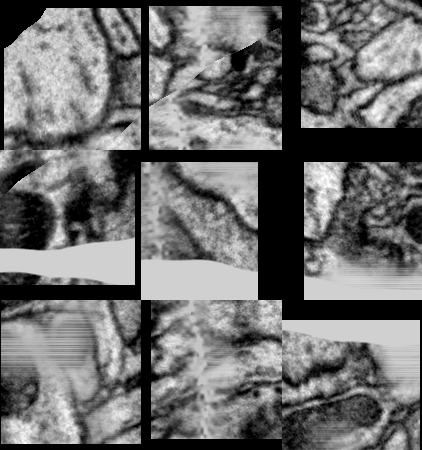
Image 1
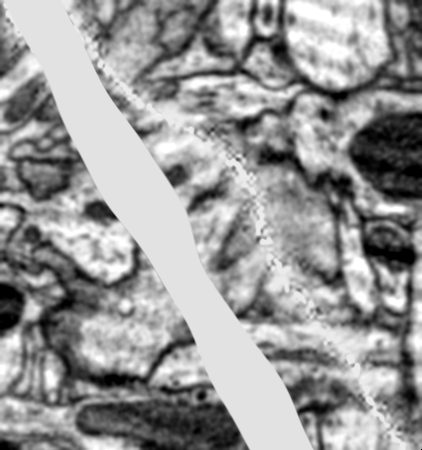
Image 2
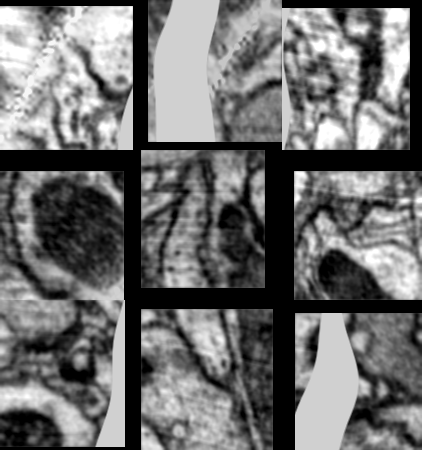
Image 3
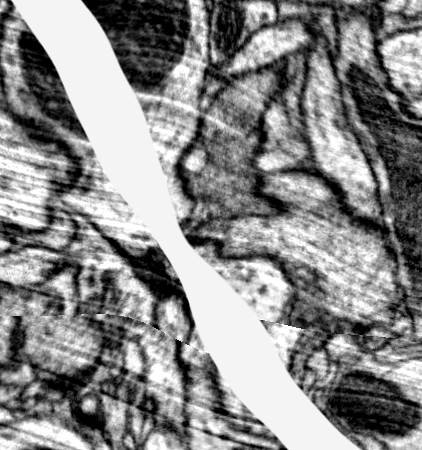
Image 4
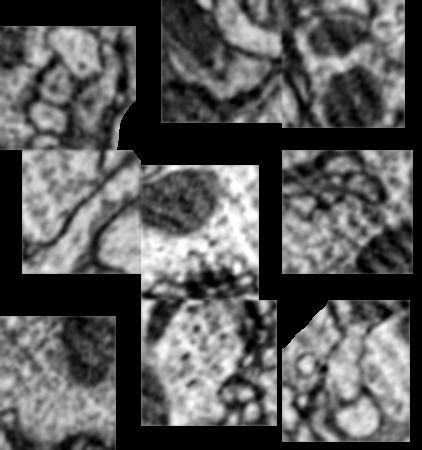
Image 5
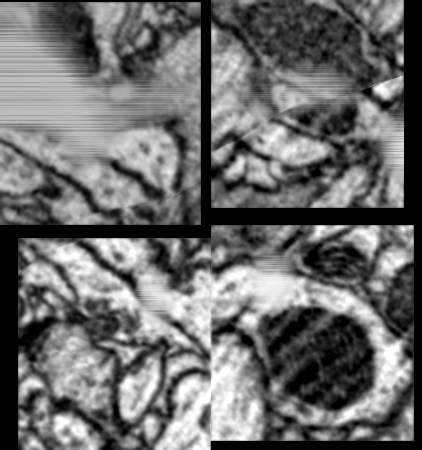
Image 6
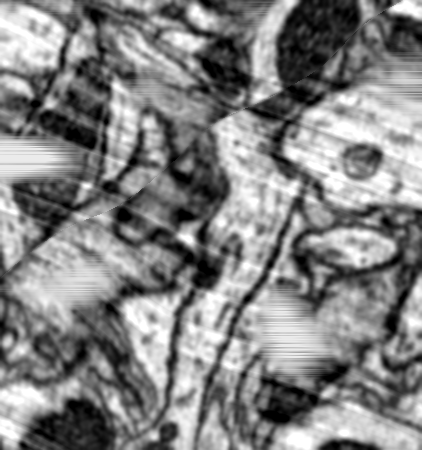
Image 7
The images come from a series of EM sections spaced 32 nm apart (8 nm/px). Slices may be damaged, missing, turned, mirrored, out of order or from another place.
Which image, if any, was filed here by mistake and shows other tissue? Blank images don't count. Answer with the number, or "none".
5

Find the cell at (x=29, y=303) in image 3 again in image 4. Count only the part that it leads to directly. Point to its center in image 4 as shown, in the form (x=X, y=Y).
(x=52, y=326)

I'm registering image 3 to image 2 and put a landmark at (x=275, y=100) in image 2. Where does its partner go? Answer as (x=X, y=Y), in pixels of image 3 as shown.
(x=74, y=58)

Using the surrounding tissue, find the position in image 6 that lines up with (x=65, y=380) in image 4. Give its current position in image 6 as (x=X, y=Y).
(x=33, y=344)

